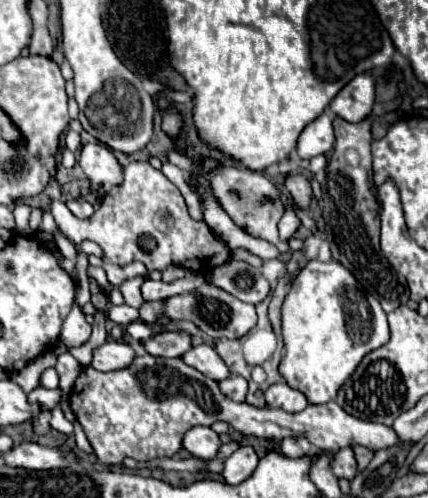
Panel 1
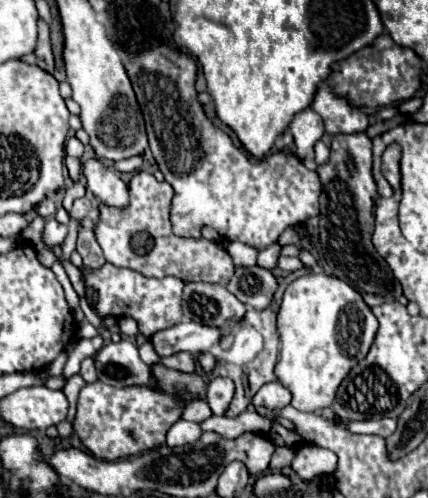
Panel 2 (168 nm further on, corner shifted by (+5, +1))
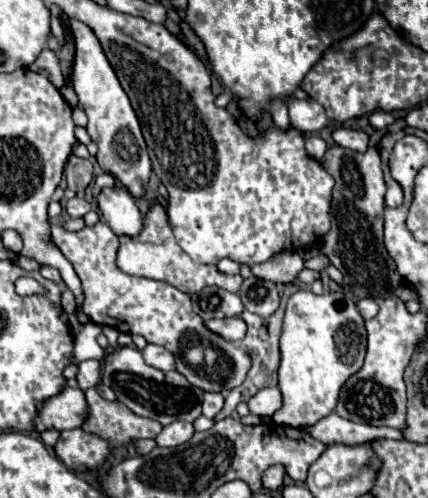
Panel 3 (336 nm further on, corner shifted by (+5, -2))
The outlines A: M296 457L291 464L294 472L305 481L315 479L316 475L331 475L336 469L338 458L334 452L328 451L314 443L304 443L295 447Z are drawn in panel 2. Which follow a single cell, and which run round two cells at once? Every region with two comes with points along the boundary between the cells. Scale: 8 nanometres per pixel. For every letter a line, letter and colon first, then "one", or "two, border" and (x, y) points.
A: one

